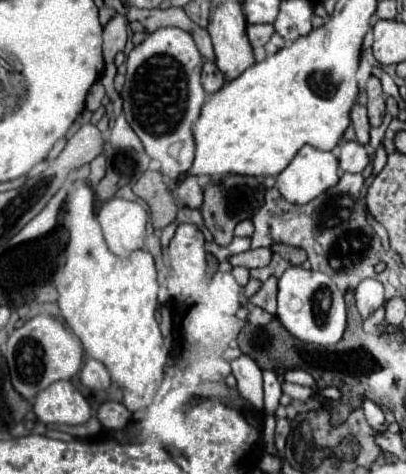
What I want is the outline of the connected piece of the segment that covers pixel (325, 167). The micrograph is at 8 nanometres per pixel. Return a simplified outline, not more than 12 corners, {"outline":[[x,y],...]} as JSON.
{"outline":[[305,145],[277,177],[293,205],[337,183],[337,155]]}

